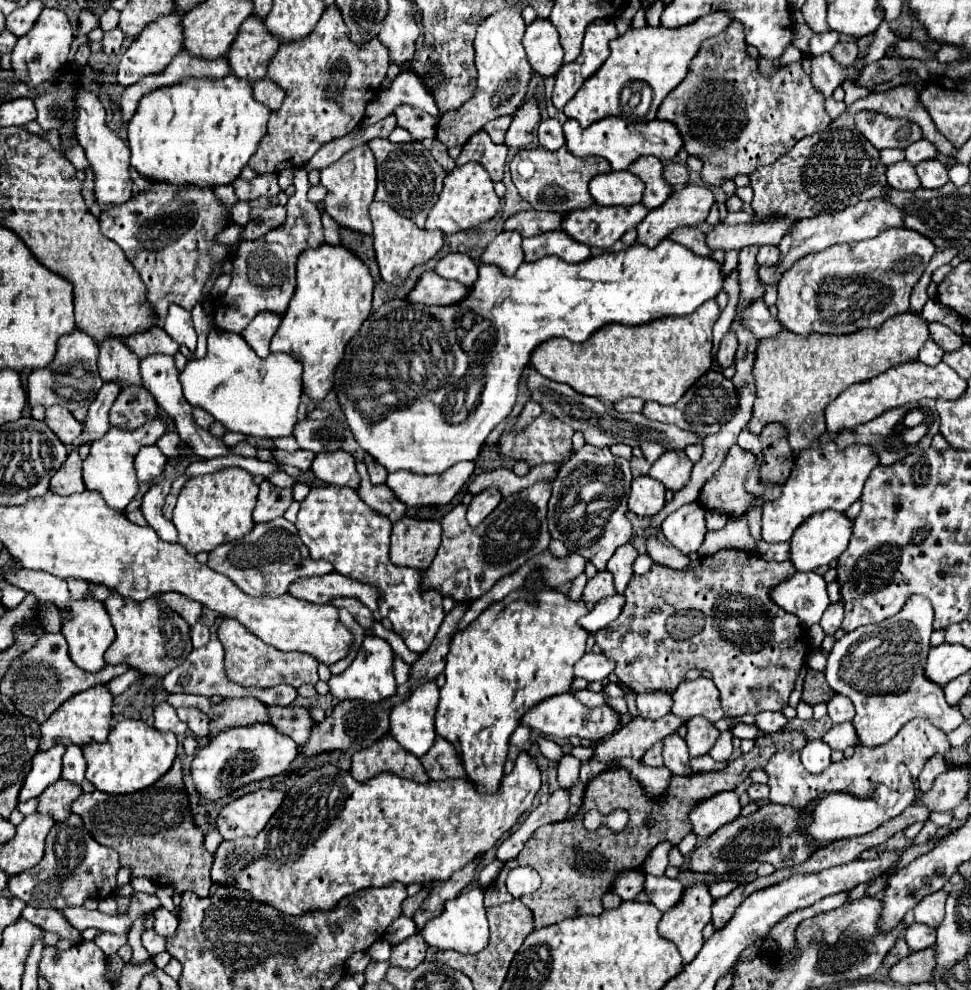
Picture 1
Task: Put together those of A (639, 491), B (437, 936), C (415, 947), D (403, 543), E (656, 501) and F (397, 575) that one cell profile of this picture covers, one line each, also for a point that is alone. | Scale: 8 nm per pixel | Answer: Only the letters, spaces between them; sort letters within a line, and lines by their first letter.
A E
B
C
D
F

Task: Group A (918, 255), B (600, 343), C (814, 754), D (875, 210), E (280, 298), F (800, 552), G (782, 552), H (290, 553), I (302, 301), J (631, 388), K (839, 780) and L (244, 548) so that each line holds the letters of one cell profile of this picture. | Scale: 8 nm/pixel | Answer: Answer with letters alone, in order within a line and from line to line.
A
B J
C
D
E
F
G
H L
I
K

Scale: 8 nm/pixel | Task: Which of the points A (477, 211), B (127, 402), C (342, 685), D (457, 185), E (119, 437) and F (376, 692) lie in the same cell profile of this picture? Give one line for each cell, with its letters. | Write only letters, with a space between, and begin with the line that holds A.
A D
B
C F
E

